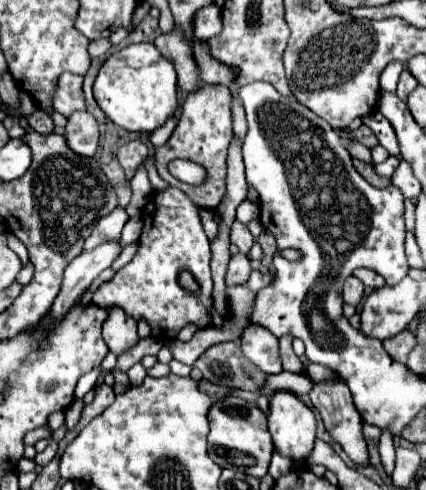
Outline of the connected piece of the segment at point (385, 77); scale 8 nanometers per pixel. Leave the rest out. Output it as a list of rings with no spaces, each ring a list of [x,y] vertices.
[[[391,61],[385,67],[385,71],[381,73],[381,89],[383,91],[391,91],[393,93],[397,89],[397,79],[399,79],[403,67],[405,67],[405,63],[401,63],[401,61]]]

